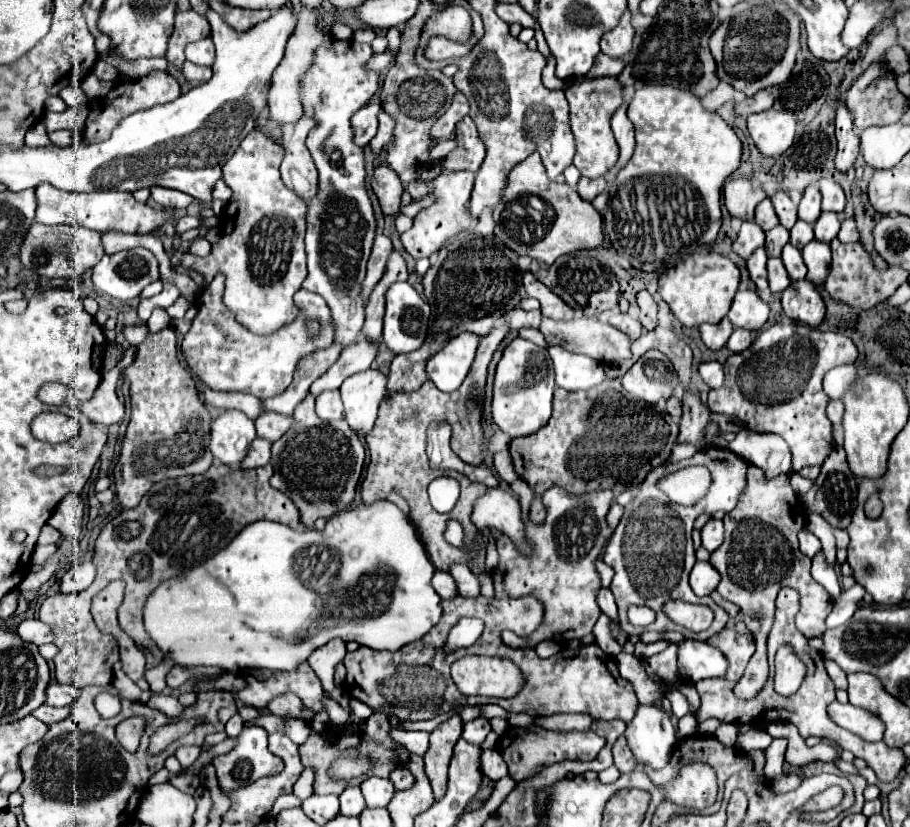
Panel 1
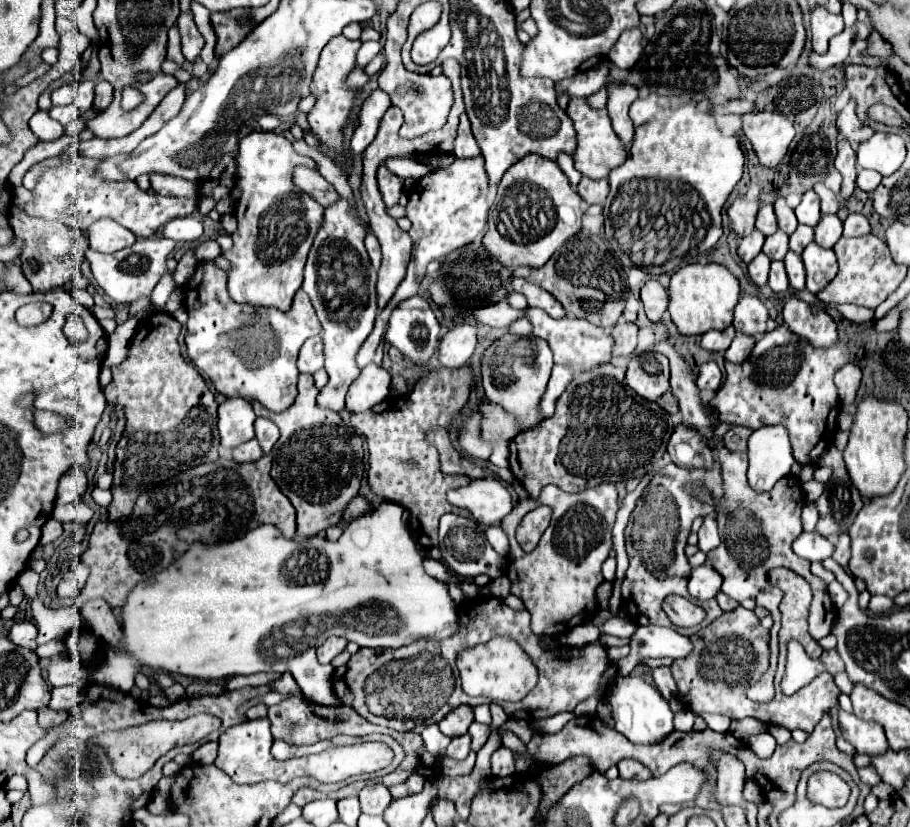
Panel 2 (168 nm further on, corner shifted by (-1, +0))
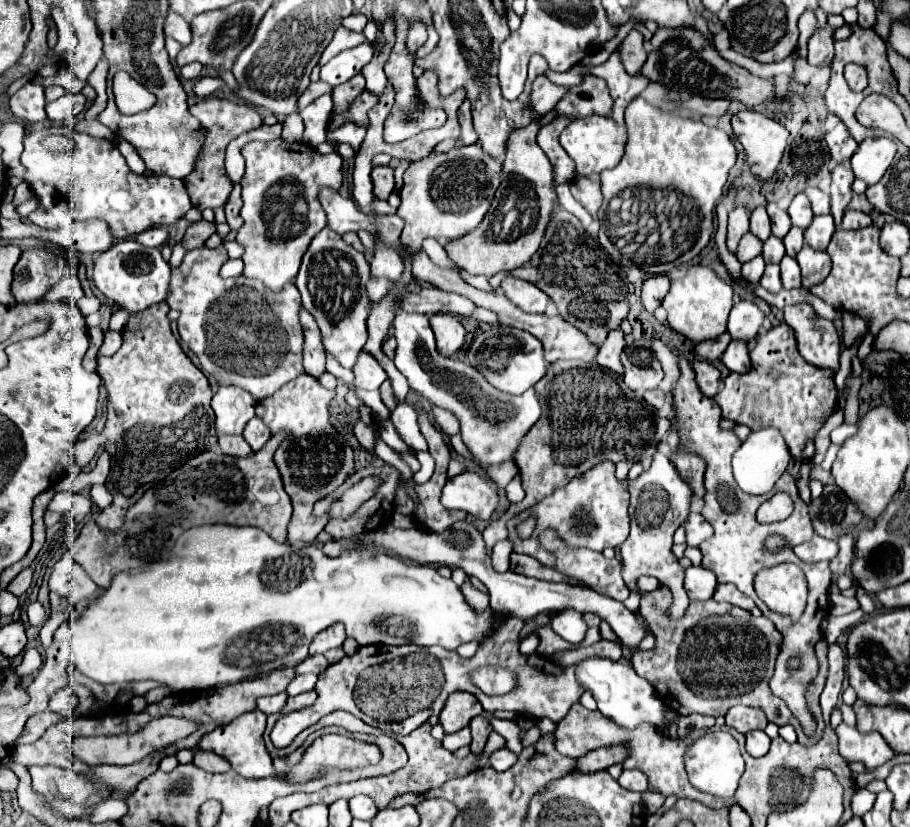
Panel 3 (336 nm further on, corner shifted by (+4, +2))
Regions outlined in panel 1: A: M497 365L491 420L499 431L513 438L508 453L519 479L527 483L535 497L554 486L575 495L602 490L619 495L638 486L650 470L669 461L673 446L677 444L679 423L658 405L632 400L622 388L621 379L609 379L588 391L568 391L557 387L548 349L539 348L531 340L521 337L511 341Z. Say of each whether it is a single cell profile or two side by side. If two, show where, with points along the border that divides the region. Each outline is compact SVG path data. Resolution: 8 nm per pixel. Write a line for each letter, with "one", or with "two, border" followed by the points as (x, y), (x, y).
A: two, border (556, 386), (552, 397), (552, 411), (549, 419), (540, 429), (513, 439)

